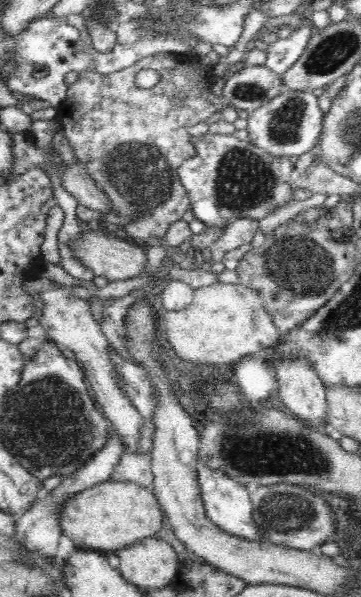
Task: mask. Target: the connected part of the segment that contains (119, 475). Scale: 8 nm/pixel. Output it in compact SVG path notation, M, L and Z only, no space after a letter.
M127 451L111 473L111 479L121 482L135 482L146 487L154 483L152 474L151 453L136 454Z

